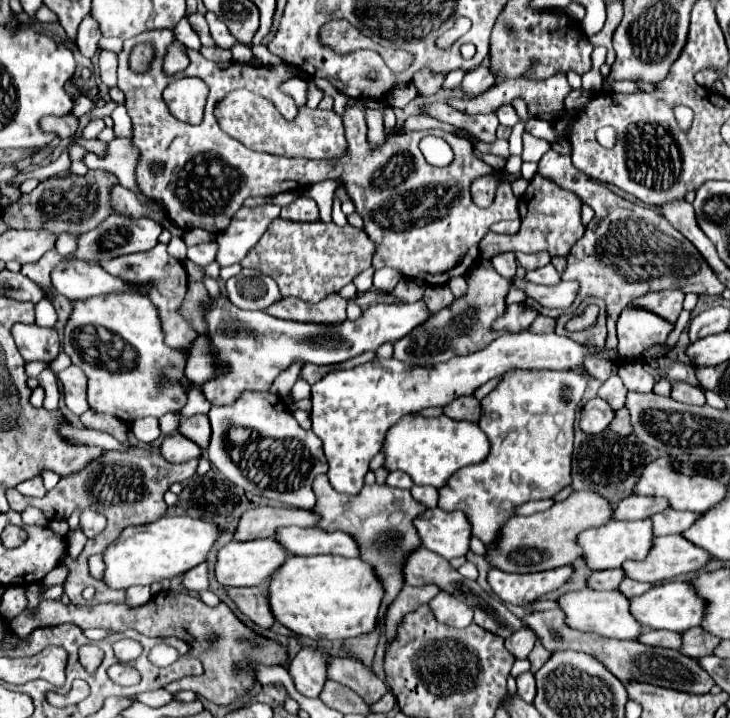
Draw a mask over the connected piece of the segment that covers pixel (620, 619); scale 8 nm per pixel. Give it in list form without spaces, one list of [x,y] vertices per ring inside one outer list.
[[[569,591],[557,599],[557,605],[565,613],[565,625],[581,633],[597,633],[611,639],[637,639],[637,635],[643,631],[643,627],[633,621],[629,613],[629,599],[619,591]]]

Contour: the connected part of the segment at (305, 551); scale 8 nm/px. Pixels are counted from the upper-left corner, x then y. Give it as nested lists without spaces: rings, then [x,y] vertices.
[[[281,527],[275,533],[275,541],[281,541],[289,555],[343,555],[343,557],[357,557],[359,549],[351,535],[343,531],[321,531],[317,527],[303,529],[303,527]]]

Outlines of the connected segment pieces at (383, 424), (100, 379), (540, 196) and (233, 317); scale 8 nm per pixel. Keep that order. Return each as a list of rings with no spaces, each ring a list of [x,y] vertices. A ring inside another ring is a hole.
[[[517,333],[517,335],[497,337],[485,349],[479,349],[469,355],[455,355],[449,361],[433,365],[433,367],[411,369],[409,365],[397,361],[395,357],[389,357],[389,359],[373,359],[373,361],[359,365],[355,369],[333,369],[311,387],[311,403],[313,403],[313,409],[311,409],[313,427],[311,429],[323,441],[323,451],[329,461],[327,477],[339,493],[355,495],[363,487],[363,477],[369,471],[369,461],[373,459],[373,455],[379,453],[387,429],[393,423],[397,423],[405,413],[413,413],[413,411],[421,411],[427,407],[437,407],[437,405],[445,407],[451,401],[455,401],[457,397],[473,395],[473,391],[479,389],[483,383],[487,383],[489,379],[493,379],[497,375],[505,375],[511,369],[567,369],[567,367],[575,367],[575,365],[583,363],[585,355],[595,353],[595,351],[599,351],[599,347],[585,347],[585,345],[579,345],[571,339],[567,339],[567,337],[559,337],[553,333],[549,333],[549,335]]]
[[[111,293],[73,301],[71,317],[65,325],[63,351],[71,357],[71,363],[83,369],[87,375],[87,403],[97,413],[109,413],[125,423],[133,423],[143,417],[159,419],[161,413],[179,411],[187,401],[187,393],[179,385],[185,369],[185,359],[177,349],[169,349],[163,343],[157,309],[145,295]]]
[[[535,175],[519,199],[519,215],[521,215],[521,229],[515,235],[495,235],[487,233],[481,243],[481,257],[489,259],[503,251],[519,251],[519,253],[537,253],[547,251],[551,257],[567,257],[571,253],[571,245],[575,245],[583,237],[583,223],[581,223],[581,199],[575,193],[559,189],[555,183],[547,181],[545,177]]]
[[[219,295],[217,299],[209,297],[209,301],[203,303],[203,317],[207,323],[205,335],[211,343],[211,349],[215,355],[219,355],[227,371],[203,383],[201,391],[211,405],[233,405],[243,391],[267,391],[273,379],[295,361],[333,365],[343,363],[363,351],[375,351],[381,343],[393,343],[423,323],[429,317],[429,309],[423,299],[407,305],[379,303],[363,309],[357,321],[345,319],[341,323],[319,325],[277,319],[263,311],[241,311],[239,307],[231,305],[225,295]]]

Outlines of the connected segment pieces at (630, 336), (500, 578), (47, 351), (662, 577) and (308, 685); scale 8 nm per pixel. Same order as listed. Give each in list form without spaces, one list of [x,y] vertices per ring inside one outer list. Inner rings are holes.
[[[629,305],[617,319],[617,349],[621,358],[639,357],[653,345],[663,345],[673,331],[673,323],[663,317]]]
[[[559,567],[543,573],[505,573],[501,569],[491,569],[487,573],[487,583],[493,593],[511,605],[529,605],[541,595],[557,589],[571,575],[571,567]]]
[[[17,323],[13,337],[25,361],[51,361],[59,353],[59,337],[55,329]]]
[[[667,535],[655,537],[643,561],[625,561],[621,567],[629,579],[657,583],[697,571],[709,559],[711,555],[707,551],[697,549],[681,535]]]
[[[303,647],[289,665],[295,689],[305,697],[317,697],[325,683],[329,653],[317,647]]]

